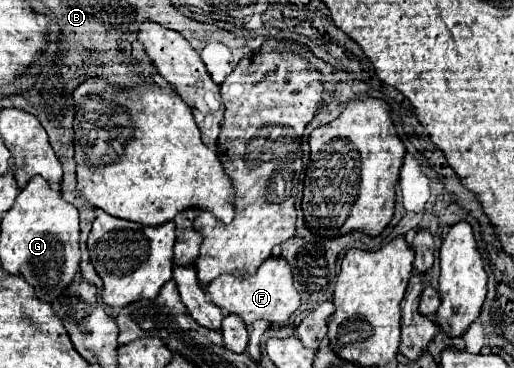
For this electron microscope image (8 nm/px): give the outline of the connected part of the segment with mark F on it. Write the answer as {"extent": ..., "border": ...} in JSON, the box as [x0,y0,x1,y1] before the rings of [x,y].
{"extent":[207,257,301,329],"border":[[[271,257],[257,269],[255,275],[241,277],[241,275],[221,275],[207,287],[209,299],[221,307],[225,313],[233,313],[243,319],[247,329],[259,319],[265,319],[271,327],[283,327],[291,313],[297,311],[301,305],[299,293],[293,287],[293,273],[289,263],[281,257]]]}

